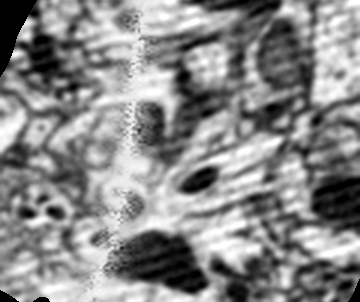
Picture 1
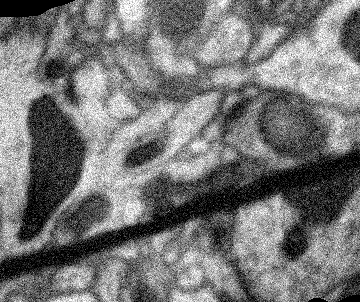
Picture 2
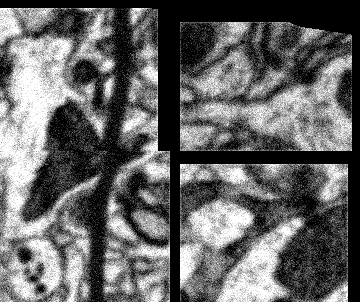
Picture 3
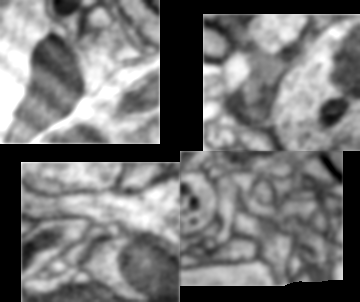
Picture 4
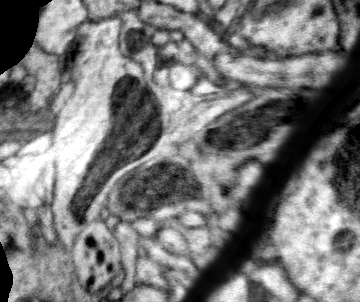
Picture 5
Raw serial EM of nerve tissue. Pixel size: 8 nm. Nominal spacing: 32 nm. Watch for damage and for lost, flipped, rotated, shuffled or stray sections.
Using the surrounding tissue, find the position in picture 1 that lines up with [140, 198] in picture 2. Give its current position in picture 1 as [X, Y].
[154, 163]

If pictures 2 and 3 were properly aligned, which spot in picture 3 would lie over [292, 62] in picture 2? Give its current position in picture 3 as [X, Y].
[287, 109]

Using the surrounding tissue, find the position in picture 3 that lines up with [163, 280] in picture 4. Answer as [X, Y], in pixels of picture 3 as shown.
[295, 180]

